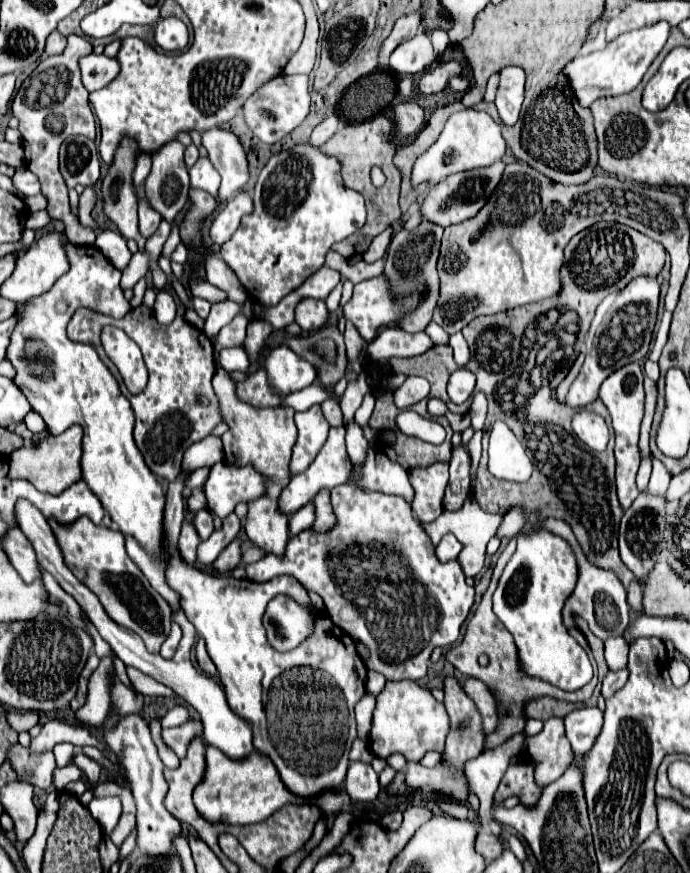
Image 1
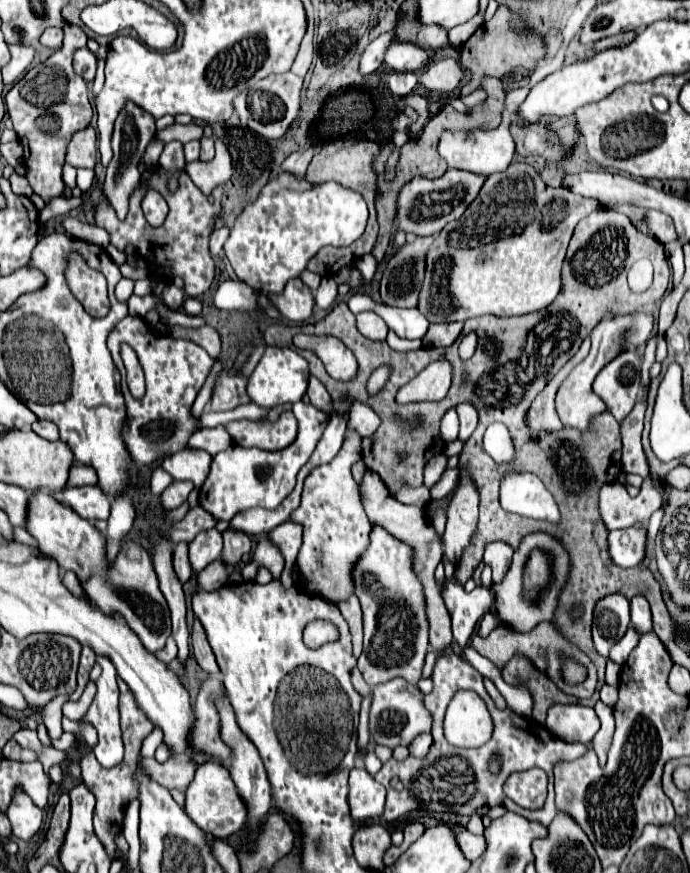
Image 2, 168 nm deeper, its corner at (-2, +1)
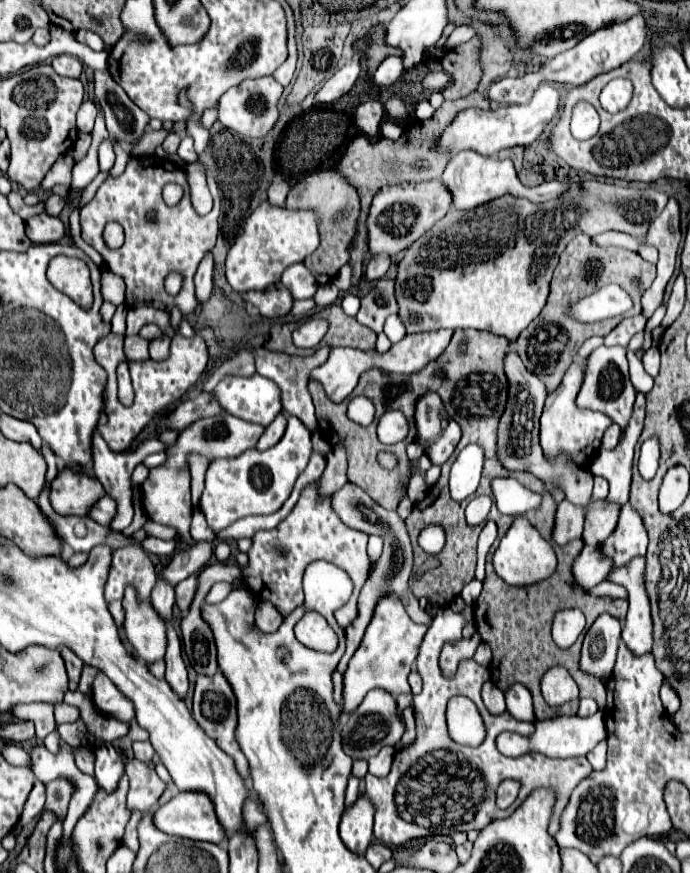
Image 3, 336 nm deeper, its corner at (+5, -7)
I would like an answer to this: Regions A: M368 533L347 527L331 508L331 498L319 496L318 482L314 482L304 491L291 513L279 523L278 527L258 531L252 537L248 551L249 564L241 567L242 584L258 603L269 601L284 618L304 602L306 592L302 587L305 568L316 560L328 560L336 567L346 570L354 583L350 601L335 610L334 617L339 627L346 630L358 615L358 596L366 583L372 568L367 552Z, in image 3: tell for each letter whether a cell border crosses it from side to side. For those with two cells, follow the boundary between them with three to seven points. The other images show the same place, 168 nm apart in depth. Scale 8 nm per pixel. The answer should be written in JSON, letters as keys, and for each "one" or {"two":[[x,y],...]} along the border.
{"A":"one"}

